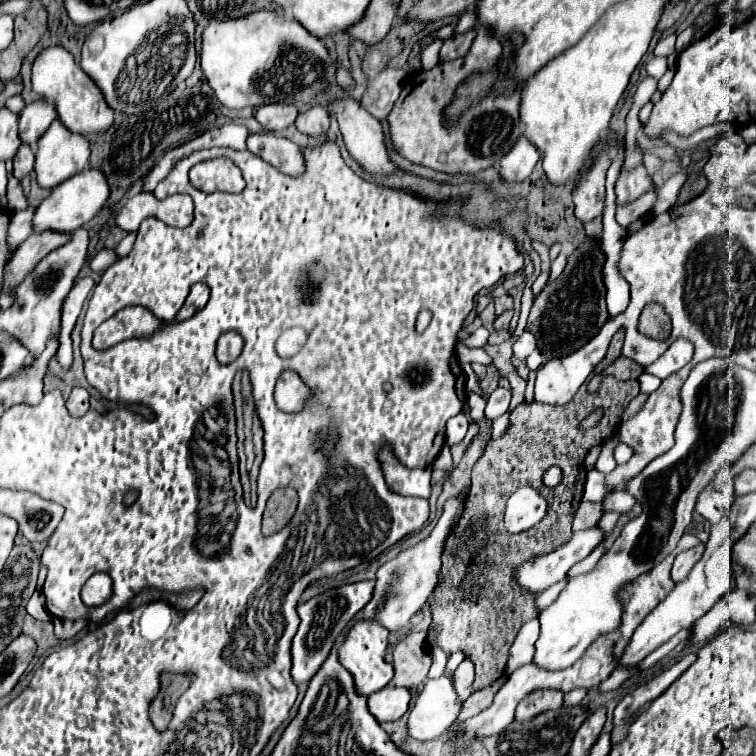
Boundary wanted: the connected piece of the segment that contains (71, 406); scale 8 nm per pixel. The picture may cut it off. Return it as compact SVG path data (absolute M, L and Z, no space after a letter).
M75 387L67 399L67 409L73 417L81 417L89 411L89 393L83 387Z

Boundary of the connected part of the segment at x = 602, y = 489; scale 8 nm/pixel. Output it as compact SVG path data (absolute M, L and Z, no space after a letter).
M593 469L593 471L587 472L586 478L582 500L603 502L608 495L608 490L604 484L605 475Z

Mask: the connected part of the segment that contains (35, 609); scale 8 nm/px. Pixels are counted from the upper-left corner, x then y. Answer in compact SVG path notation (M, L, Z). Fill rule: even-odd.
M35 591L27 603L27 613L33 617L33 619L39 619L39 621L51 621L51 615L49 611L45 609L45 597L41 591Z

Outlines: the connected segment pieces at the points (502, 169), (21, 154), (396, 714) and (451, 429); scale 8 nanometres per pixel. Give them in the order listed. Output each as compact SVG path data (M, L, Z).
M521 135L511 147L511 151L499 161L499 173L509 183L521 183L531 175L537 161L539 161L537 147L529 143L525 135Z
M23 143L13 157L13 175L17 179L23 179L25 175L29 175L33 171L33 163L35 163L35 153L31 151L29 145Z
M387 685L383 691L377 691L369 697L369 711L379 723L397 721L409 709L409 701L409 689Z
M459 413L459 415L455 415L453 419L449 419L449 421L447 421L447 431L445 431L447 445L459 443L459 441L465 437L467 427L469 427L469 419L467 419L465 413Z

